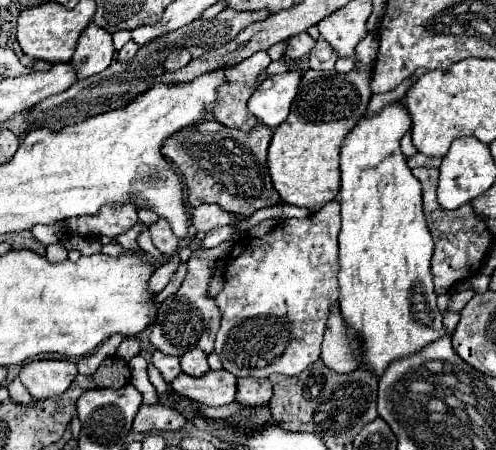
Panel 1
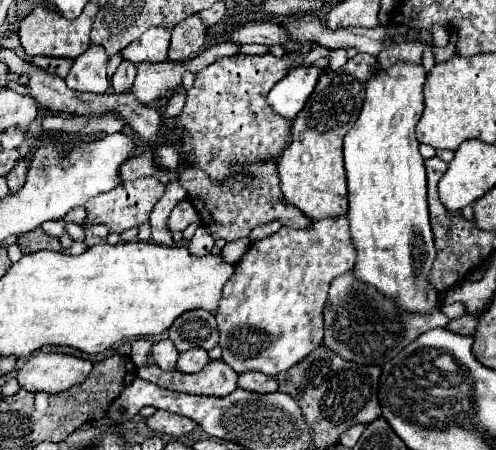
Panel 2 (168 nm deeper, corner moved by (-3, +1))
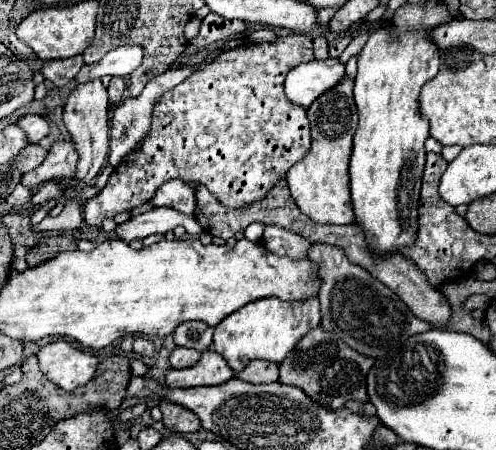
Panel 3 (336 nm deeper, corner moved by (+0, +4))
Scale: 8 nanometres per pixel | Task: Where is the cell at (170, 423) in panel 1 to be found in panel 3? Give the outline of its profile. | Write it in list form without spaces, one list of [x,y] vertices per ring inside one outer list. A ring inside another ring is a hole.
[[[163,400],[159,404],[159,408],[163,412],[165,428],[169,428],[173,432],[197,432],[201,428],[197,414],[193,414],[191,410],[183,408],[183,406],[177,406],[169,400]]]

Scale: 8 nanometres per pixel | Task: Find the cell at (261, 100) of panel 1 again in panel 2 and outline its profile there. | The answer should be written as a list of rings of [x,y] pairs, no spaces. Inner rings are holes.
[[[316,67],[290,69],[284,79],[278,81],[266,95],[272,111],[282,115],[284,119],[294,119],[314,91],[320,73],[322,71]]]

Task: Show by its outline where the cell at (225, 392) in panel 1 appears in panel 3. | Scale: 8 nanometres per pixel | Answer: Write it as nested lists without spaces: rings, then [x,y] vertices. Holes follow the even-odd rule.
[[[205,350],[195,366],[183,370],[169,370],[167,386],[169,388],[189,388],[189,386],[215,386],[227,382],[231,376],[231,368],[227,362],[213,350]]]

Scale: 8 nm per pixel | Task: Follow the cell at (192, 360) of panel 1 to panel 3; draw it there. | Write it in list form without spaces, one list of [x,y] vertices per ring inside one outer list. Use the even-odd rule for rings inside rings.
[[[175,348],[169,356],[171,368],[189,368],[193,364],[197,364],[197,360],[201,358],[201,352],[197,350],[189,350],[189,348]]]

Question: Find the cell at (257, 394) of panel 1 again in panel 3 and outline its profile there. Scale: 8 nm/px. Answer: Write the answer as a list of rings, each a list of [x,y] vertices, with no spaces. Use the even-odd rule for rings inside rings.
[[[255,360],[255,362],[249,362],[247,368],[237,376],[251,384],[277,382],[279,380],[279,364],[269,362],[269,360]]]

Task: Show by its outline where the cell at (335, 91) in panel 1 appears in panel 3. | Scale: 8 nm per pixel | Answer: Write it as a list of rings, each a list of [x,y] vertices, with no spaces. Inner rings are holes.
[[[347,76],[331,92],[323,94],[309,106],[313,144],[311,152],[287,172],[287,184],[291,196],[299,210],[305,212],[313,222],[319,224],[355,224],[351,188],[349,188],[349,158],[353,134],[359,124],[355,100],[353,100],[353,80]]]

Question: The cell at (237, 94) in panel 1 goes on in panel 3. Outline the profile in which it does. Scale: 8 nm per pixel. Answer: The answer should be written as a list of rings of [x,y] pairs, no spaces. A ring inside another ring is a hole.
[[[287,34],[277,42],[243,42],[237,48],[221,52],[203,70],[191,74],[179,86],[167,90],[153,108],[151,130],[147,138],[133,148],[119,166],[115,166],[107,186],[91,200],[87,200],[83,216],[89,226],[99,228],[105,218],[119,212],[129,212],[149,202],[157,188],[173,178],[183,178],[185,184],[203,184],[223,204],[231,208],[249,206],[263,200],[267,192],[285,178],[287,170],[297,164],[311,148],[311,126],[307,108],[291,104],[283,92],[287,72],[303,62],[313,60],[313,38]]]

